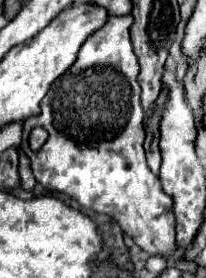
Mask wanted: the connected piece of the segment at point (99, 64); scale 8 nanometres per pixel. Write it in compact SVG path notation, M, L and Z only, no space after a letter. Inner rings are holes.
M109 16L107 24L93 32L91 38L83 42L83 48L77 54L75 64L51 84L51 92L43 98L41 114L29 118L23 124L21 150L31 160L31 170L35 180L47 190L67 194L79 202L83 210L93 210L111 216L121 230L135 240L149 254L163 254L173 262L175 246L175 218L171 212L171 198L161 190L161 182L151 174L145 162L145 132L143 132L143 106L141 106L141 86L137 82L139 62L133 54L129 40L129 28L133 24L131 16ZM43 126L49 132L47 142L39 152L31 152L27 136L31 128Z

